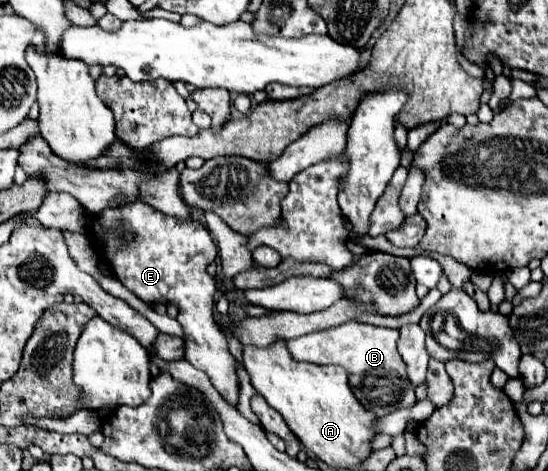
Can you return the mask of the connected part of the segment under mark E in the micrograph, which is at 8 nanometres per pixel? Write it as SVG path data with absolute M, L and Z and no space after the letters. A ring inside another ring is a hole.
M137 201L133 207L103 209L93 221L95 247L103 261L129 291L145 303L165 303L179 309L177 321L185 333L187 353L185 359L197 369L203 369L215 389L233 405L239 397L239 379L235 373L235 357L227 349L227 341L213 319L215 279L207 275L207 265L217 257L217 245L209 231L195 219L169 217L151 205ZM127 227L135 237L125 241L123 229Z

